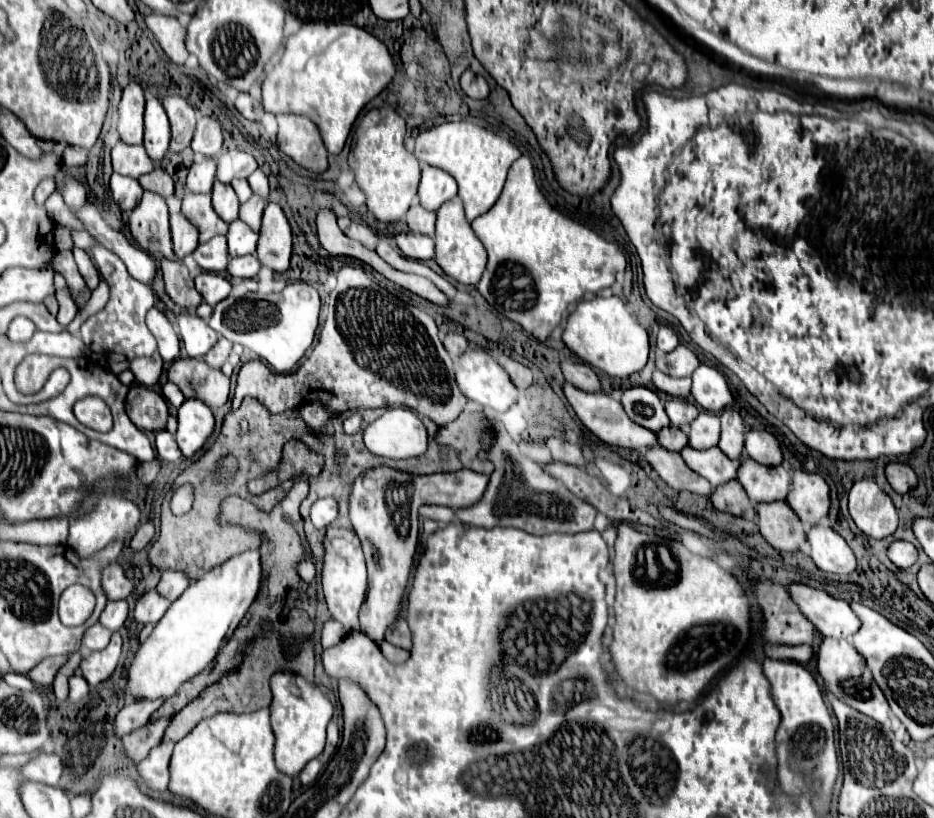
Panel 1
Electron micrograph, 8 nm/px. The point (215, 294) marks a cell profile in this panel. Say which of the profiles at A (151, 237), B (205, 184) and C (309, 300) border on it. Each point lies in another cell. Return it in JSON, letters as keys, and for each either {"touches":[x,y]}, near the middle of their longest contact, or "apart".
{"A":"apart","B":"apart","C":{"touches":[222,299]}}

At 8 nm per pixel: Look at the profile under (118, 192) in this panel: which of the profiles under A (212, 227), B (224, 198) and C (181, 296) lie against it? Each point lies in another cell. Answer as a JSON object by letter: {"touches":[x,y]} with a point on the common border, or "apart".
{"A":"apart","B":"apart","C":"apart"}

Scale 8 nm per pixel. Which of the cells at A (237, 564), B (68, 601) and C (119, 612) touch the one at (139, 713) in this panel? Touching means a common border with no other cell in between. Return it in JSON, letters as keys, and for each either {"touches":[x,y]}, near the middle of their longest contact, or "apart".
{"A":{"touches":[144,700]},"B":"apart","C":"apart"}

